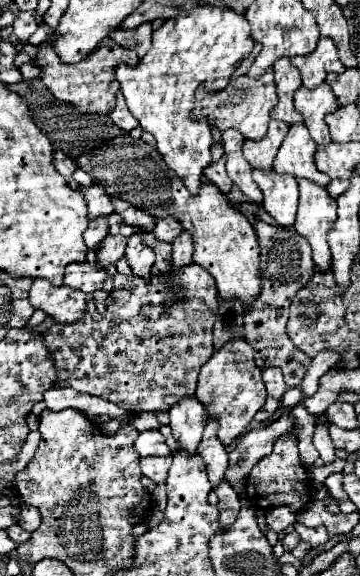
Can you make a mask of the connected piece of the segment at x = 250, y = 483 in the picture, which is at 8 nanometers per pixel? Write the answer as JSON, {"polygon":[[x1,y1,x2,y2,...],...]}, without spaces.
{"polygon":[[294,435,278,437,278,441,274,441,274,451,270,455,262,457,256,463,256,467,250,471,248,481,246,481,246,491,248,491,250,501,260,509,288,505,288,507,292,507,292,511,300,511,312,501,312,497,310,497,312,483,308,481,306,467,300,463]]}

